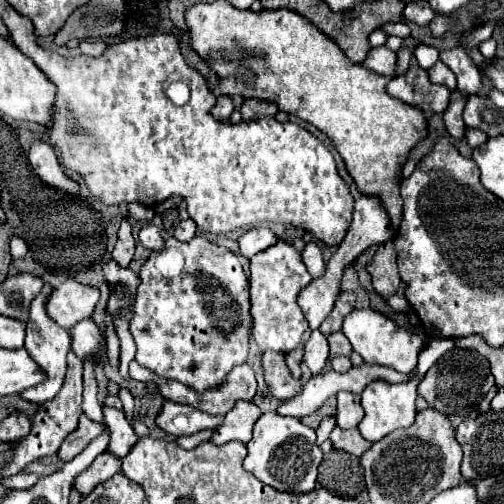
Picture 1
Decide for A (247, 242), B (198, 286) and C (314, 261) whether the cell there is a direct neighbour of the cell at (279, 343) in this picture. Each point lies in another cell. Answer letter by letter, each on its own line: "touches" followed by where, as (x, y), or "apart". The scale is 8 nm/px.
A: touches (264, 249)
B: touches (249, 298)
C: touches (305, 265)

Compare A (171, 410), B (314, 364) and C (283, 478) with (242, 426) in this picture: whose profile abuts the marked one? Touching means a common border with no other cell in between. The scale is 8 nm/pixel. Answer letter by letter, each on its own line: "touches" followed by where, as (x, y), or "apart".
A: touches (218, 425)
B: apart
C: touches (253, 429)

